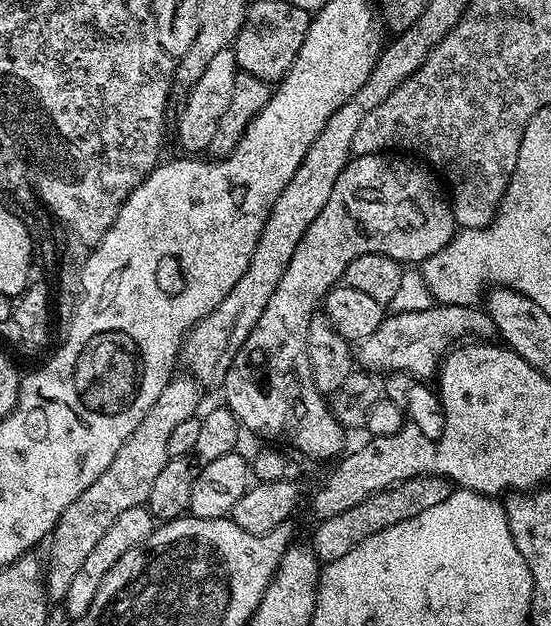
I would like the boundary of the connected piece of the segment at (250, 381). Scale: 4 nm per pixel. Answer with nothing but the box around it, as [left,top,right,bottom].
[221,152,457,459]

